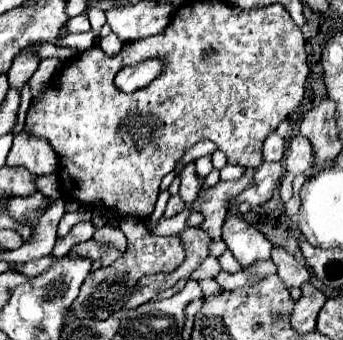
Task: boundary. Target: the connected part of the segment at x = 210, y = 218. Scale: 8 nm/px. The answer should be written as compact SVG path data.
M247 172L239 180L219 182L215 188L205 192L205 202L201 206L201 214L205 216L205 222L201 226L205 228L205 232L209 232L209 236L221 238L221 226L223 226L223 220L225 220L229 200L233 200L245 188L249 188L251 182L253 182L253 174Z

